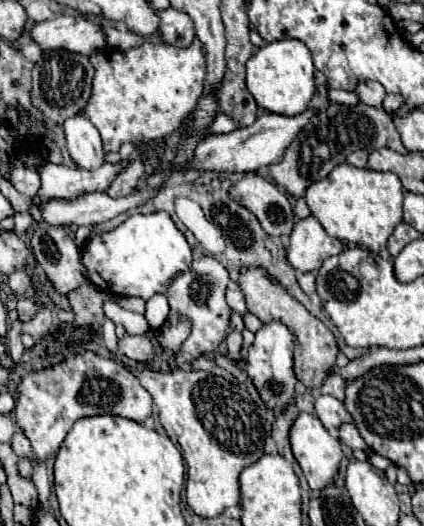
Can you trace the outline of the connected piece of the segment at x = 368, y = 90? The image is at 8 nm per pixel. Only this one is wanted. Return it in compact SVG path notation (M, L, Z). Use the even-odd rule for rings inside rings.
M376 81L358 83L354 91L358 93L358 97L360 97L362 103L372 105L372 107L382 107L382 101L384 101L384 97L386 97L384 87L380 87L380 83L376 83Z

